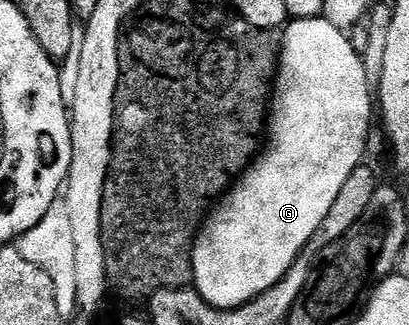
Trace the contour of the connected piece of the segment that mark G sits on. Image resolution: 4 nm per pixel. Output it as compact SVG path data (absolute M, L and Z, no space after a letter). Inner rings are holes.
M317 17L314 19L293 18L282 31L282 50L280 53L280 66L276 73L274 84L274 98L270 103L270 122L266 127L266 146L259 152L258 158L249 166L248 170L232 184L227 195L215 204L214 214L204 220L196 236L196 243L192 246L192 278L195 290L200 292L203 299L211 307L231 309L249 303L255 295L261 295L270 289L290 269L290 265L299 257L305 245L314 237L316 230L322 225L326 213L334 201L338 201L338 193L342 193L342 185L346 185L346 177L354 173L354 169L361 166L364 155L364 146L368 143L368 130L372 127L372 109L374 113L374 91L368 86L364 72L364 60L359 50L352 48L352 43L347 39L345 32L335 27L329 19Z

